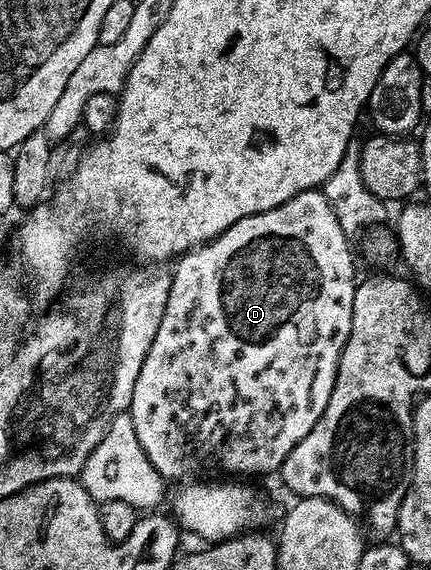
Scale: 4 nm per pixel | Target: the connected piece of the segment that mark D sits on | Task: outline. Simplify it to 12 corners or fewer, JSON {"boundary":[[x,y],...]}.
{"boundary":[[321,190],[173,264],[128,412],[163,479],[277,472],[332,397]]}

